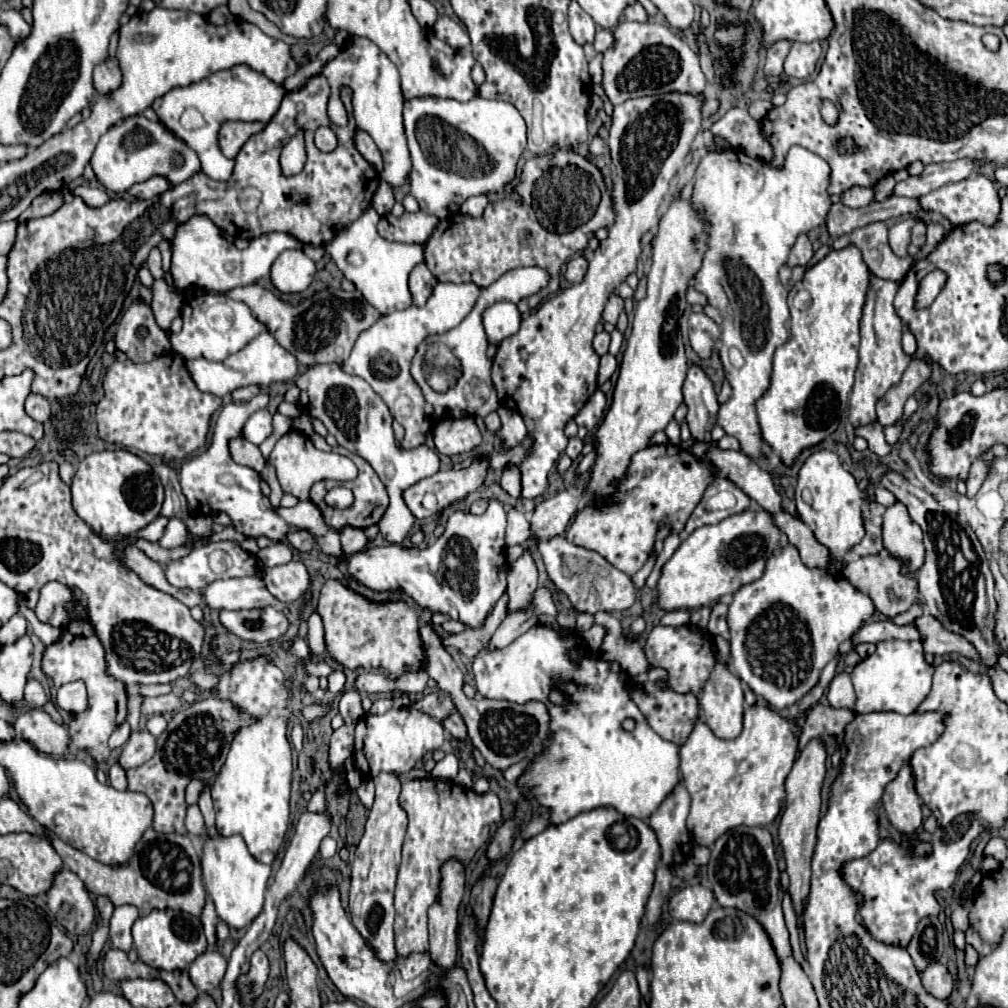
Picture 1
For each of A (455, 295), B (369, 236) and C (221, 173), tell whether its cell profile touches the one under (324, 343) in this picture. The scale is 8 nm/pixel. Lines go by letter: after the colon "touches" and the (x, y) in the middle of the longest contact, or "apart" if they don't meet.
A: touches (359, 335)
B: touches (367, 301)
C: apart

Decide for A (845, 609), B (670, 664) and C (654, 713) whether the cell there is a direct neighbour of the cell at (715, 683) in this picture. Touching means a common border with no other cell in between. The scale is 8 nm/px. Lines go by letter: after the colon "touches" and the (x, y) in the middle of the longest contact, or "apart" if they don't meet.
A: touches (736, 675)
B: touches (708, 678)
C: touches (698, 705)

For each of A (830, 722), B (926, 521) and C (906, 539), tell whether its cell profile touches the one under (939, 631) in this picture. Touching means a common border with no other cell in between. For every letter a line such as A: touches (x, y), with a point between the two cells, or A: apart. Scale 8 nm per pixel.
A: apart
B: touches (958, 633)
C: apart

